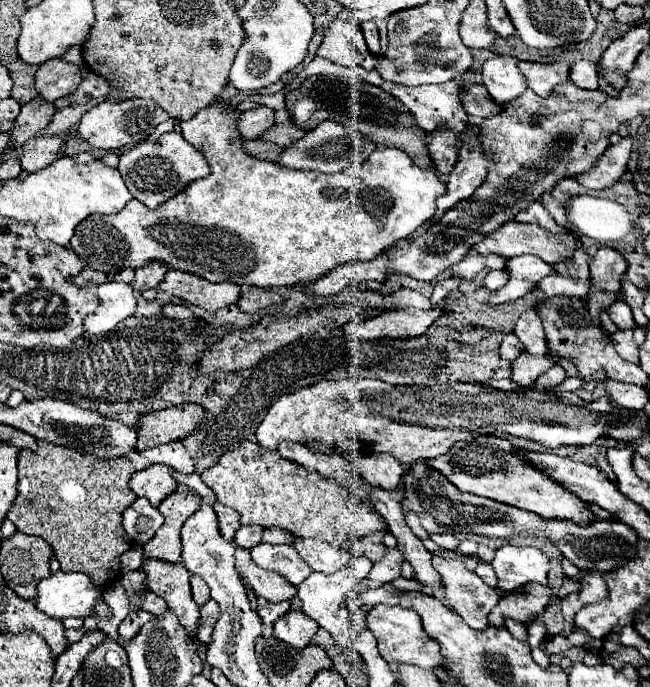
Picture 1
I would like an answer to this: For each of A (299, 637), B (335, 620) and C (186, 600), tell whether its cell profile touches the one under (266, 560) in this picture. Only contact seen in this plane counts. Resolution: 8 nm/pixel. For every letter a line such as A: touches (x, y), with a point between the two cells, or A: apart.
A: apart
B: touches (305, 579)
C: apart

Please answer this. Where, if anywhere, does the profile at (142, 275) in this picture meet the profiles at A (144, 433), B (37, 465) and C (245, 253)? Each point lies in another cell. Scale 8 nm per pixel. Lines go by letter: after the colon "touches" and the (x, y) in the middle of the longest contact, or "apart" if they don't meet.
A: apart
B: apart
C: touches (152, 261)

